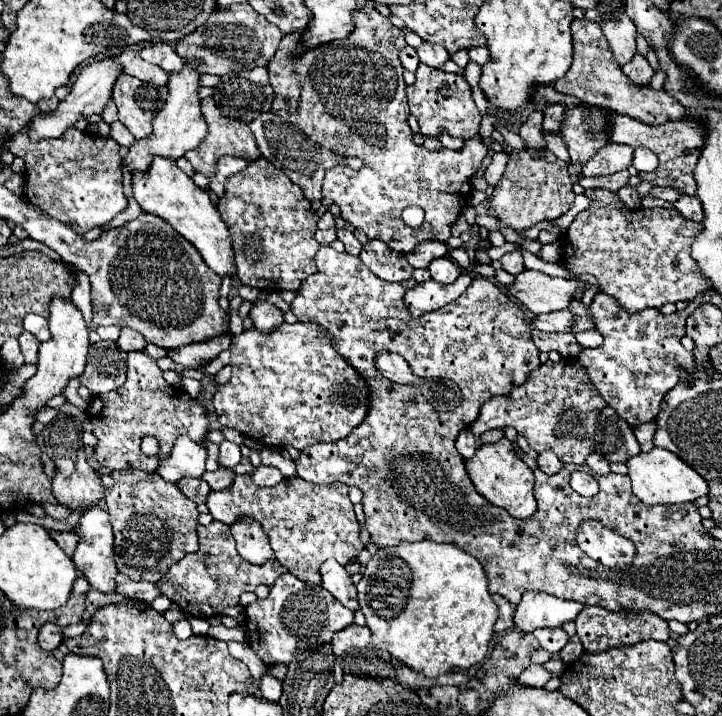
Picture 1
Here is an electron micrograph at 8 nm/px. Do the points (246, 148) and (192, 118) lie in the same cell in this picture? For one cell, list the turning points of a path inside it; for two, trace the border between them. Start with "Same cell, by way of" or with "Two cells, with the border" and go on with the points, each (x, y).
Two cells, with the border (184, 156), (188, 151), (198, 147), (208, 136), (208, 124), (204, 119), (204, 114), (201, 112), (201, 98)

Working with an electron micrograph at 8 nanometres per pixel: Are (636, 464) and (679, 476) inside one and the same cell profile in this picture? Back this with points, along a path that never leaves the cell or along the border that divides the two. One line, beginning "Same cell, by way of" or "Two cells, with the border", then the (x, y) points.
Same cell, by way of (673, 484)

